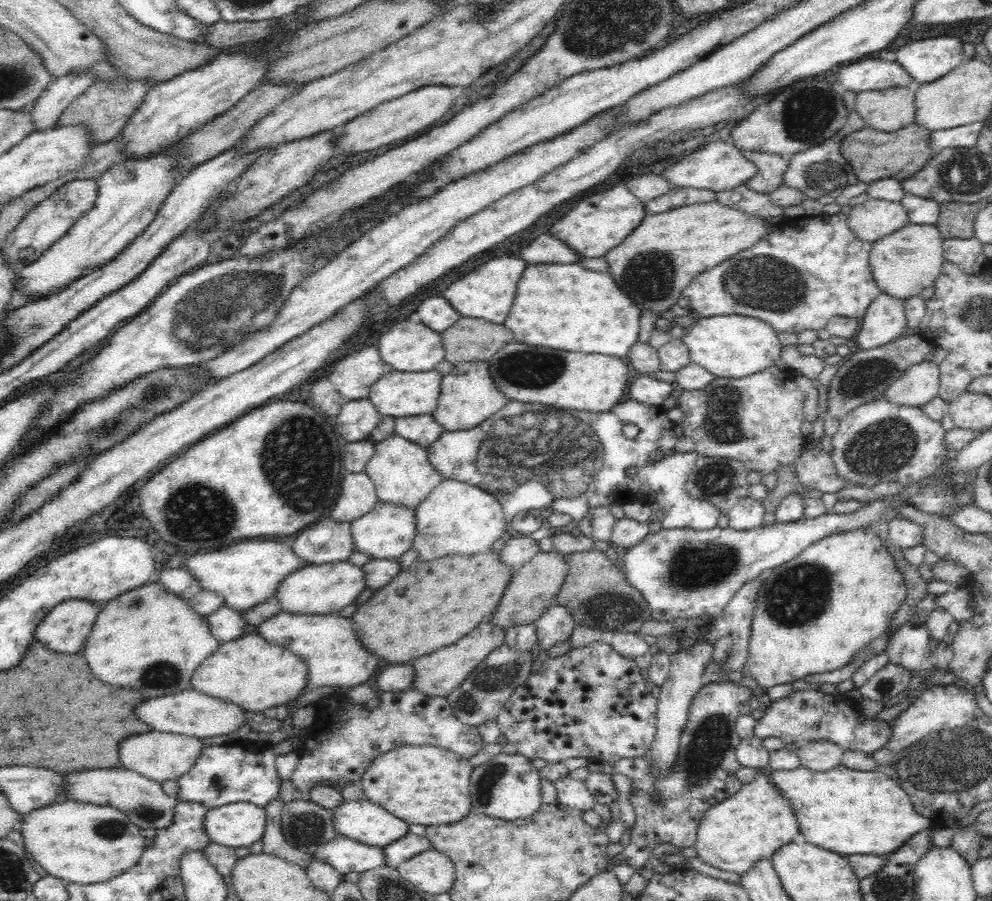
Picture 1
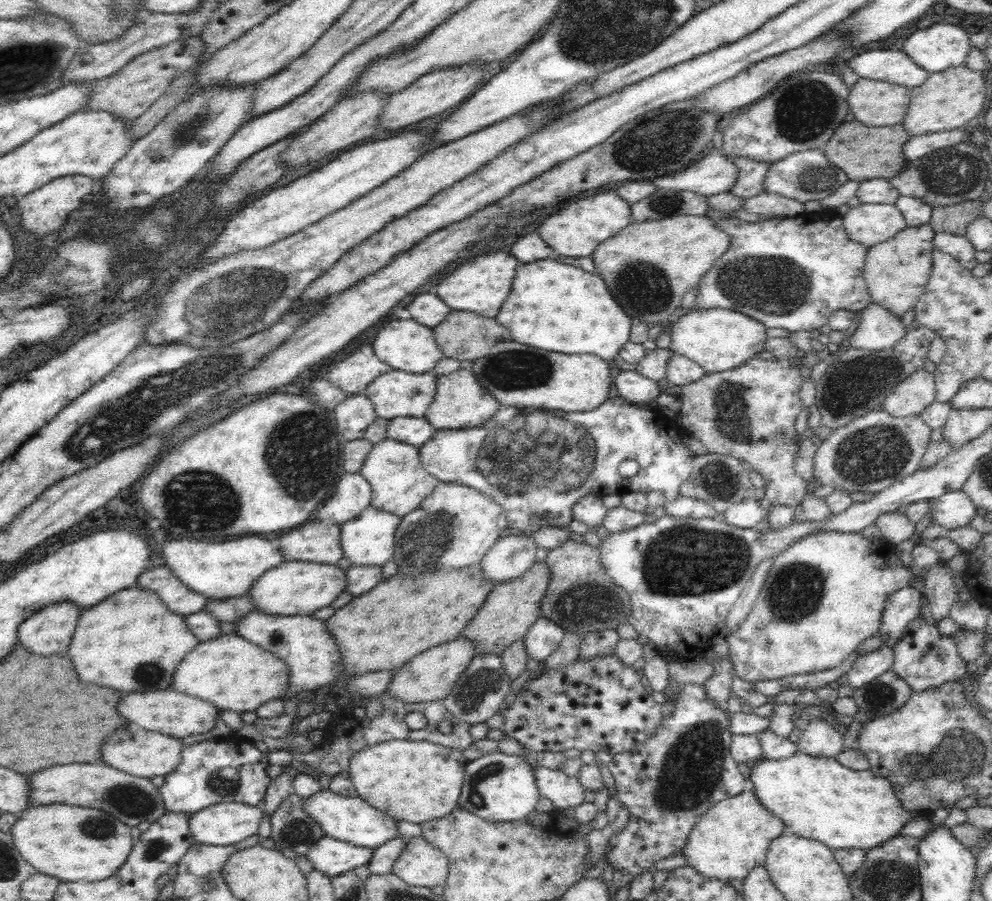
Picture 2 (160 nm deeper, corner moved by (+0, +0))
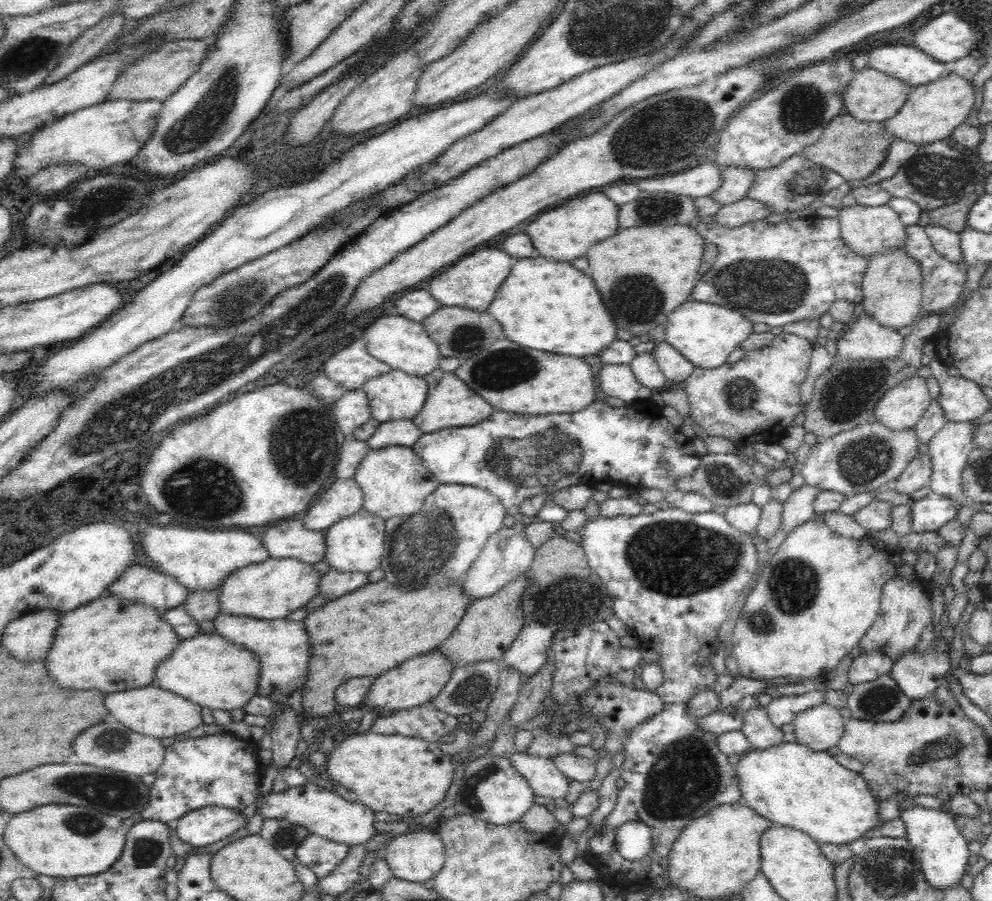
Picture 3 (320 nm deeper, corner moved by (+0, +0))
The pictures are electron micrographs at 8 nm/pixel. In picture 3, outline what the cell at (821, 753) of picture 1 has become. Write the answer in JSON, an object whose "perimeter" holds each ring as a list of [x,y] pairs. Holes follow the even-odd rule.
{"perimeter":[[[824,702],[798,712],[792,724],[792,738],[812,750],[826,751],[837,746],[837,741],[844,732],[845,719],[840,714],[840,709]]]}

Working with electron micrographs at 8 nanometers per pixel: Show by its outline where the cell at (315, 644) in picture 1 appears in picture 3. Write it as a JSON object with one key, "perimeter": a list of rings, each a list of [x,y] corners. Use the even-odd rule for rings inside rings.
{"perimeter":[[[220,614],[212,620],[214,629],[220,637],[228,639],[238,647],[252,651],[260,661],[260,676],[256,684],[256,695],[264,696],[273,703],[289,704],[299,715],[303,710],[302,688],[308,668],[308,633],[302,622],[288,619],[261,620],[248,616]]]}

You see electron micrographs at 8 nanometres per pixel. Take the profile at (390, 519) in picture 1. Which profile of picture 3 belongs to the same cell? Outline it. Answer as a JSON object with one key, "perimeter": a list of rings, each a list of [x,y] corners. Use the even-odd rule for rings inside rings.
{"perimeter":[[[364,510],[348,516],[324,530],[325,552],[322,561],[340,572],[369,573],[380,564],[385,552],[385,521]]]}

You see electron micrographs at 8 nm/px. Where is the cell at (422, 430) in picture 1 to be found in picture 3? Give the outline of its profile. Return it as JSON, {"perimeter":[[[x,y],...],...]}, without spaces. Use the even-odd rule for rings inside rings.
{"perimeter":[[[412,419],[391,420],[381,422],[365,443],[374,450],[391,446],[411,447],[420,435],[422,431],[412,423]]]}

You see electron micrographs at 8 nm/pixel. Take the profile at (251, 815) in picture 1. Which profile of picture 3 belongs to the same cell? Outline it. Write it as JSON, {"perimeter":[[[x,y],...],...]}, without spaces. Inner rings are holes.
{"perimeter":[[[204,807],[184,813],[184,816],[180,816],[172,825],[174,826],[174,832],[182,842],[196,847],[208,846],[208,844],[226,838],[234,830],[242,830],[242,826],[246,824],[246,821],[247,818],[244,818],[240,810],[232,810],[226,807]]]}

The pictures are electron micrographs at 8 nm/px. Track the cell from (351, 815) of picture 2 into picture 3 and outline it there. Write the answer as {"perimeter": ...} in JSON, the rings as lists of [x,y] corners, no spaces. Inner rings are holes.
{"perimeter":[[[307,781],[296,786],[288,786],[279,792],[272,792],[262,805],[263,818],[278,818],[300,825],[322,838],[349,847],[364,845],[374,832],[374,812],[360,801],[349,802],[338,793],[332,792],[316,783]]]}

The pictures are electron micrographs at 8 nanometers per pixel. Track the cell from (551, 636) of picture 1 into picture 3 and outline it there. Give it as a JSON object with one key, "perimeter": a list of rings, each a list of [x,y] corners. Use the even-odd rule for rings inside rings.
{"perimeter":[[[527,622],[518,633],[518,636],[512,641],[512,644],[508,646],[508,650],[500,658],[504,661],[504,667],[506,669],[514,668],[520,674],[529,676],[538,672],[540,667],[544,665],[544,660],[546,660],[546,650],[552,644],[552,636],[554,636],[554,631],[550,628],[536,622]]]}

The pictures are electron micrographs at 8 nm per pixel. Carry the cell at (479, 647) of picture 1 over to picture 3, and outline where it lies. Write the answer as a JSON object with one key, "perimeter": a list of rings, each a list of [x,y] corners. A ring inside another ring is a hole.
{"perimeter":[[[438,649],[428,651],[428,654],[422,653],[420,656],[414,656],[412,660],[406,660],[404,664],[388,670],[388,672],[380,674],[376,680],[372,680],[372,686],[362,702],[382,713],[391,713],[423,705],[430,702],[444,688],[444,684],[450,678],[450,672],[454,667],[452,661],[446,659],[446,656]]]}

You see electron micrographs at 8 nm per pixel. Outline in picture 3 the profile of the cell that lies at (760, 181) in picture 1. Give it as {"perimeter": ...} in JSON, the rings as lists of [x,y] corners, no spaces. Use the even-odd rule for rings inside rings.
{"perimeter":[[[722,167],[722,184],[708,197],[714,199],[720,206],[726,206],[736,201],[742,200],[752,186],[752,178],[756,176],[756,171],[740,167]]]}

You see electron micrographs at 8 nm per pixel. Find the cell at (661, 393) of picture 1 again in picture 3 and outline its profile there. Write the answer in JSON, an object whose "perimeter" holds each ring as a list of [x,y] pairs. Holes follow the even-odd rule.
{"perimeter":[[[603,364],[595,380],[604,396],[614,396],[626,403],[650,398],[654,392],[640,385],[629,364]]]}

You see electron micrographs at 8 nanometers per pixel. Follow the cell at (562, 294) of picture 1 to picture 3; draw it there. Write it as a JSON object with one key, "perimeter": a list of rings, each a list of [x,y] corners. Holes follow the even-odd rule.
{"perimeter":[[[539,255],[534,258],[518,258],[516,264],[512,265],[508,278],[496,291],[495,298],[486,311],[502,324],[508,340],[524,348],[536,348],[554,354],[582,358],[588,354],[598,354],[616,338],[617,328],[602,304],[602,298],[592,282],[592,277],[580,272],[571,262],[556,262]]]}

